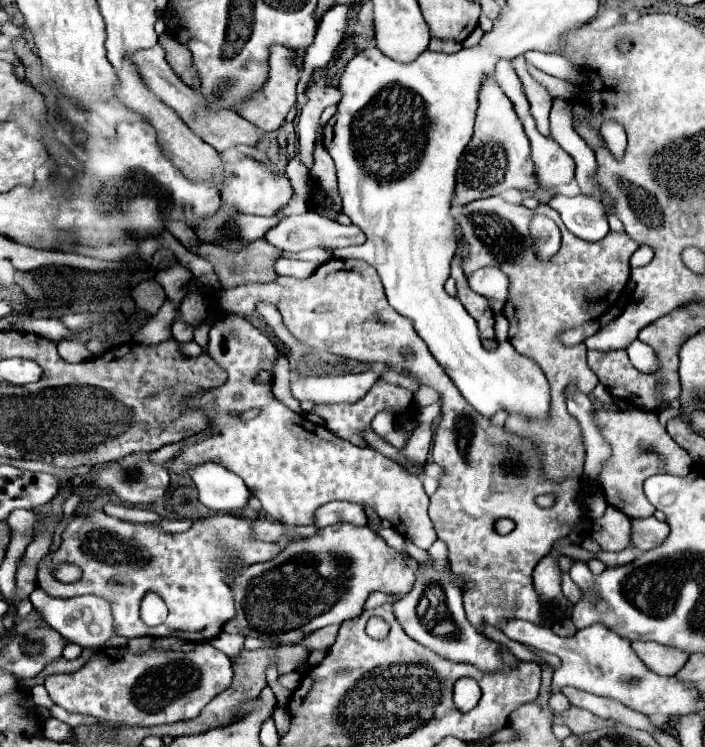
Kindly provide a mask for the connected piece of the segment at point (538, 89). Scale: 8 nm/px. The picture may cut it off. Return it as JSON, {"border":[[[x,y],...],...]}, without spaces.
{"border":[[[523,55],[517,56],[514,61],[517,64],[515,71],[522,82],[524,92],[530,103],[532,117],[536,119],[536,127],[542,135],[548,137],[550,135],[548,113],[550,113],[552,107],[552,97],[547,89],[528,73],[527,63]]]}

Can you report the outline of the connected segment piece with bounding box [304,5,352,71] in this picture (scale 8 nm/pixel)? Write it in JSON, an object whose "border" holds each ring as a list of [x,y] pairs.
{"border":[[[336,5],[322,17],[322,23],[318,25],[318,33],[314,37],[314,45],[306,51],[304,71],[326,67],[332,61],[334,51],[346,33],[350,11],[352,5]]]}

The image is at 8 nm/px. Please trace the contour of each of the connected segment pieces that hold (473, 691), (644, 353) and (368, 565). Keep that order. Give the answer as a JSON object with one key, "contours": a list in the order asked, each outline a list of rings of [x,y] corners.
{"contours":[[[[462,677],[456,681],[454,685],[454,705],[458,711],[462,713],[468,713],[472,711],[478,701],[480,701],[480,687],[474,679],[468,679],[468,677]]],[[[634,341],[628,345],[628,355],[630,355],[630,361],[640,369],[640,371],[658,371],[658,359],[656,359],[656,353],[646,347],[644,343],[640,341]]],[[[348,523],[318,529],[316,535],[288,543],[270,563],[256,563],[248,569],[232,573],[232,593],[236,601],[236,623],[246,635],[276,641],[278,645],[294,645],[306,635],[334,623],[348,621],[362,613],[364,601],[372,591],[382,593],[408,593],[416,581],[416,561],[402,559],[398,551],[374,533],[368,525],[356,527]]]]}

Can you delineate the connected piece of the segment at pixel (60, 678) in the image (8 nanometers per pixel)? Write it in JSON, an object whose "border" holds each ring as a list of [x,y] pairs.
{"border":[[[206,641],[188,653],[164,649],[132,653],[128,647],[98,649],[82,669],[50,675],[44,686],[52,701],[70,713],[94,715],[132,727],[152,727],[196,717],[214,695],[228,689],[232,677],[230,659]]]}

